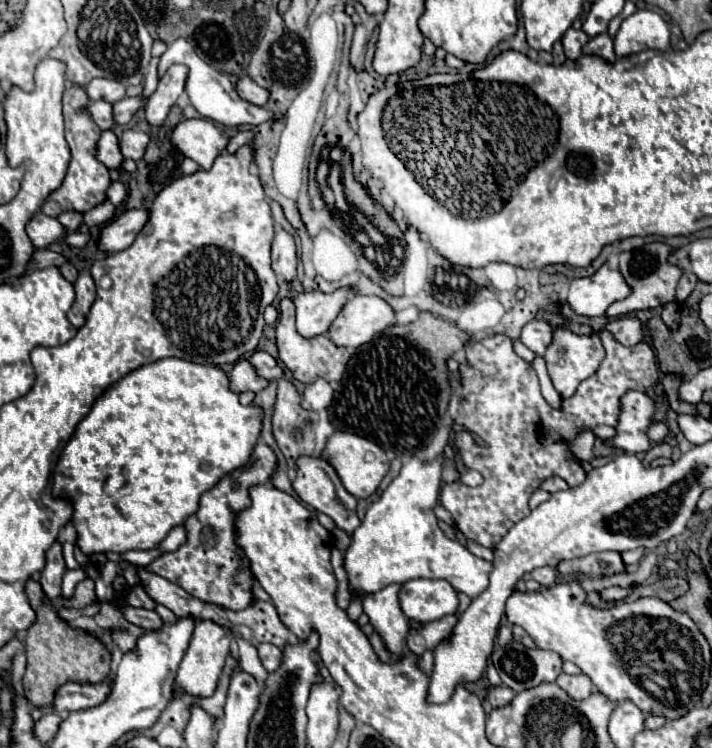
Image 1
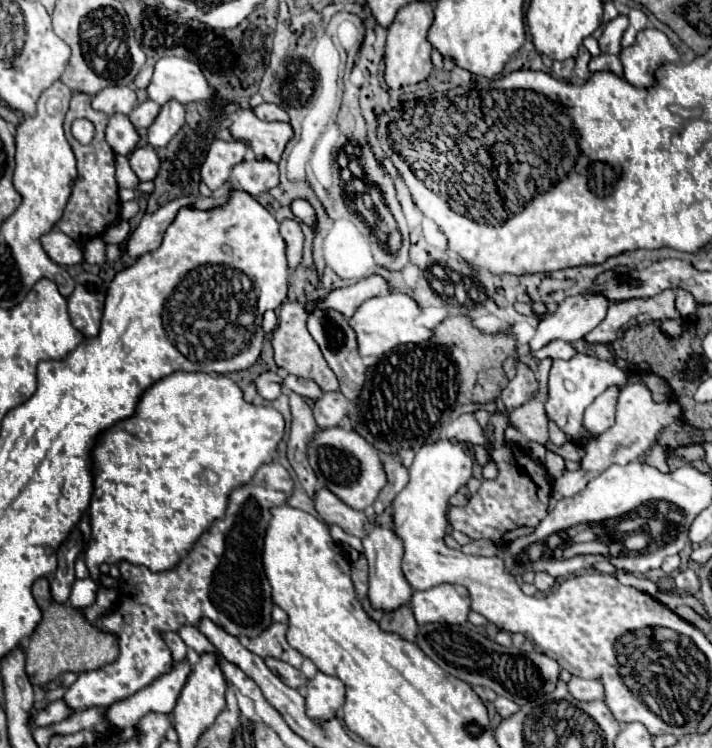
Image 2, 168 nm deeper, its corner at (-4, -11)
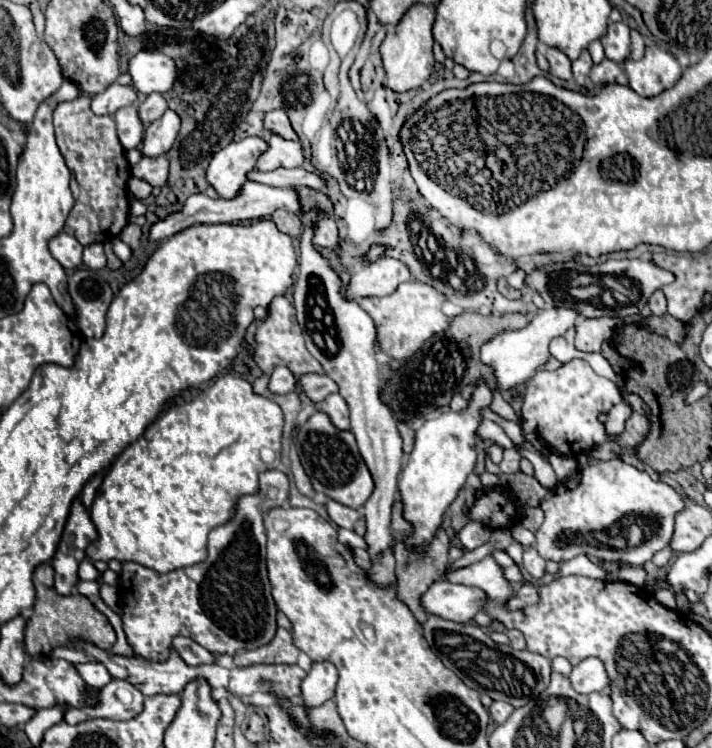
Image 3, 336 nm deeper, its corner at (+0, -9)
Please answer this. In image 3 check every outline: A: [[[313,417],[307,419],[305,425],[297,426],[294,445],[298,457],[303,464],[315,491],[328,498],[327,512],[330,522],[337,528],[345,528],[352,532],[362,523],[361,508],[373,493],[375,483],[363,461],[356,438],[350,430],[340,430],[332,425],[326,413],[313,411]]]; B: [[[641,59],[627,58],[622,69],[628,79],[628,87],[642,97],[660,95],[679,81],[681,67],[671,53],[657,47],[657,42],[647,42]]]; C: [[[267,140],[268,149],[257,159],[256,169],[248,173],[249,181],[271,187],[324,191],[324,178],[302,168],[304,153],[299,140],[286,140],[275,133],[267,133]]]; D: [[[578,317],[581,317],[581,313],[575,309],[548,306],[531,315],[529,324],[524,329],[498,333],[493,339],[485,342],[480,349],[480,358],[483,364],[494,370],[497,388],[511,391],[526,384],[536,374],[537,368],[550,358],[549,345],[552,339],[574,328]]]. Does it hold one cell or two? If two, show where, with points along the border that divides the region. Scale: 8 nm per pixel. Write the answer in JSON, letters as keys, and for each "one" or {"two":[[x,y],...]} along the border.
{"A":{"two":[[328,498],[330,497],[342,504],[360,510]]},"B":"one","C":{"two":[[301,167],[281,166],[267,171],[256,169]]},"D":"one"}

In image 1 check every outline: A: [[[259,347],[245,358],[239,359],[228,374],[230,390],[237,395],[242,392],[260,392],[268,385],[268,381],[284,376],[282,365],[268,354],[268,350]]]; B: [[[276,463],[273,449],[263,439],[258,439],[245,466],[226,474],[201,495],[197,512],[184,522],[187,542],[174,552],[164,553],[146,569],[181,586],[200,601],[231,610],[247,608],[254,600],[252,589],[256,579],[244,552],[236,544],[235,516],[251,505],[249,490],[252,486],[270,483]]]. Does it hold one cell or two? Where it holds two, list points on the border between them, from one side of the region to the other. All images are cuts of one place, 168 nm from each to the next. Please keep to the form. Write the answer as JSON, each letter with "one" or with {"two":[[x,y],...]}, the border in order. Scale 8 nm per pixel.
{"A":{"two":[[247,357],[253,370],[267,381]]},"B":"one"}

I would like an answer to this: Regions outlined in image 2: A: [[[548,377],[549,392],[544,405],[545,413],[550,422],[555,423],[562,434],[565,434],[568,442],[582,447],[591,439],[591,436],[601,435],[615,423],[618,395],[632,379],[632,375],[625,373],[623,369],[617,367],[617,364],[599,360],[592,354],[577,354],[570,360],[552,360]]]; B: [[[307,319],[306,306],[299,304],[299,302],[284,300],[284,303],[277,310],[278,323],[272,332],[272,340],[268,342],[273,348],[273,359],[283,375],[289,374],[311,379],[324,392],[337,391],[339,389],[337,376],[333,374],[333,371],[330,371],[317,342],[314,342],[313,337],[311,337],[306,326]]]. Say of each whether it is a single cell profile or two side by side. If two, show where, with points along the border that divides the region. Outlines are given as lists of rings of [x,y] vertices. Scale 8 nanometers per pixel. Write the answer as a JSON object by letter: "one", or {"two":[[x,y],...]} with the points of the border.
{"A":{"two":[[619,390],[615,386],[607,388],[585,408],[582,423],[592,435]]},"B":"one"}

